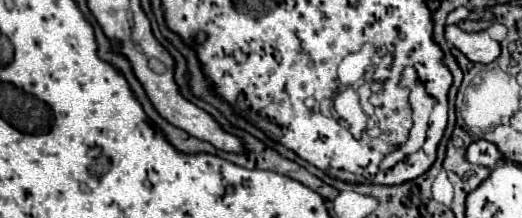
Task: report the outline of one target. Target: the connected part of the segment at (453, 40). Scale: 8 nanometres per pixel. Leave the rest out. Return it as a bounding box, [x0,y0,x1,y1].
[446,26,500,64]

